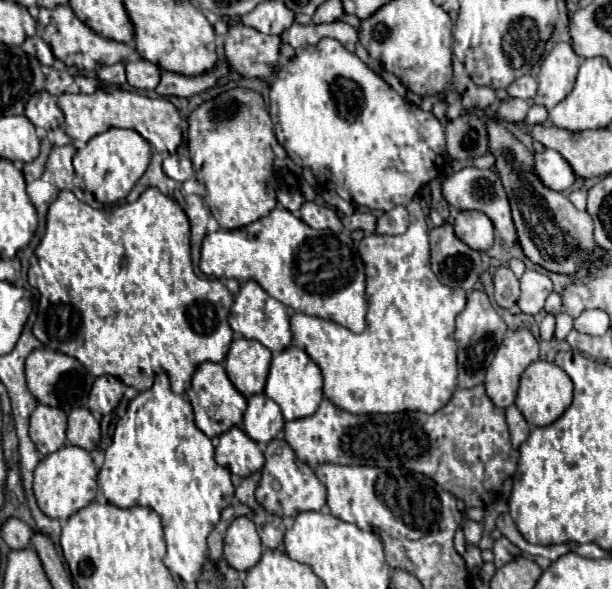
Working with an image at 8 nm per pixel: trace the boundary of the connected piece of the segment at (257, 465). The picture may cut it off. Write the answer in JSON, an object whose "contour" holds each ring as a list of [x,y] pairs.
{"contour":[[[232,427],[218,437],[216,463],[226,467],[234,475],[248,477],[252,471],[262,469],[264,455],[258,449],[256,441],[248,439],[242,429]]]}

